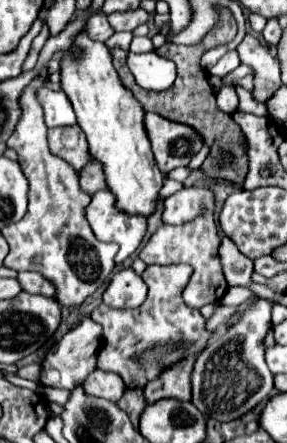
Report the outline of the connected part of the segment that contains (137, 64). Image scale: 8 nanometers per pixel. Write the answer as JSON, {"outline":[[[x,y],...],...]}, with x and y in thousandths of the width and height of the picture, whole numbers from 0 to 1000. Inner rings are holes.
{"outline":[[[540,113],[505,117],[505,122],[463,122],[449,117],[443,149],[456,167],[470,172],[477,190],[505,203],[561,208],[582,203],[610,185],[610,144],[582,131],[547,126]]]}

